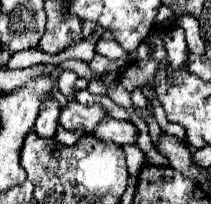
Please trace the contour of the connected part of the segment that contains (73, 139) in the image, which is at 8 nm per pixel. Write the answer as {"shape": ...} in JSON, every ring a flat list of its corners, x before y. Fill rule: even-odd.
{"shape":[[58,128,56,130,56,140,60,142,60,144,66,144,66,146,70,146,70,144,76,144,78,142,78,138,82,136,84,132,70,132,70,130,66,130,66,128]]}

